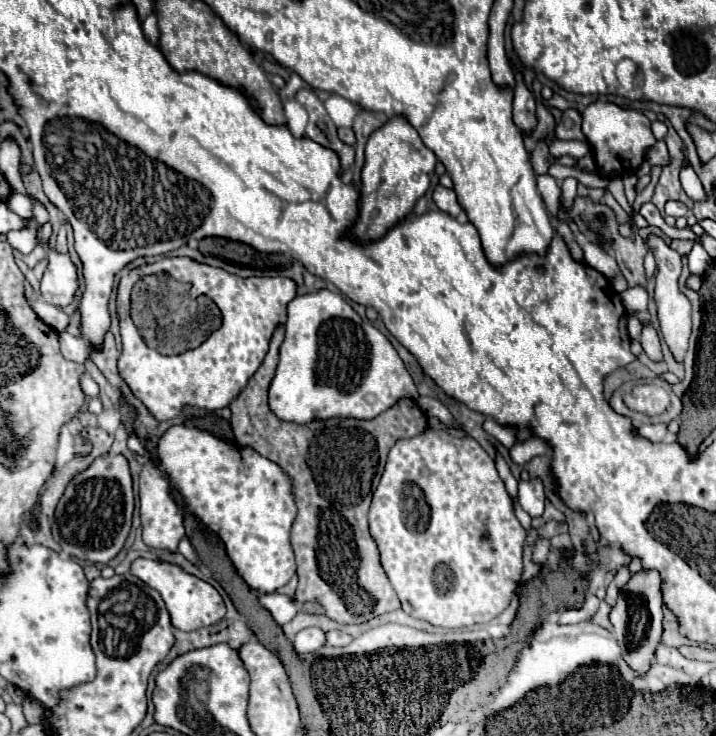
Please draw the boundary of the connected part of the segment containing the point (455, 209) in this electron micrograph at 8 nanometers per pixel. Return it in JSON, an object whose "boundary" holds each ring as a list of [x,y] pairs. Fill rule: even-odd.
{"boundary":[[[437,185],[435,191],[433,191],[433,201],[435,201],[437,209],[449,213],[451,217],[457,217],[461,213],[461,207],[457,203],[457,197],[455,197],[455,191],[453,189],[447,189],[443,185]]]}

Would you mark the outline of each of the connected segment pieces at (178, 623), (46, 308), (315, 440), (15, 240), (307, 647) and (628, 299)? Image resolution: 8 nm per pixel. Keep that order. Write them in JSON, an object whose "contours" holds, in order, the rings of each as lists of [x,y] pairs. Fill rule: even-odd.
{"contours":[[[[137,559],[131,567],[131,573],[135,577],[139,577],[145,585],[159,591],[159,595],[163,597],[167,611],[171,615],[173,627],[177,627],[181,631],[195,631],[195,629],[213,625],[213,623],[221,621],[221,617],[225,615],[225,603],[223,603],[221,595],[209,583],[185,573],[177,565],[167,565],[167,563],[151,561],[151,559]]],[[[29,299],[29,303],[38,317],[55,331],[65,331],[65,327],[69,325],[69,317],[61,309],[35,299]]],[[[279,325],[273,333],[269,353],[265,355],[261,367],[257,373],[249,379],[245,391],[241,391],[229,405],[231,409],[231,429],[235,439],[241,447],[253,447],[263,457],[279,463],[285,473],[293,479],[293,495],[297,503],[297,517],[291,527],[291,547],[297,559],[297,577],[299,587],[295,591],[295,601],[317,601],[323,605],[325,615],[337,623],[365,623],[369,617],[399,609],[399,599],[381,567],[379,551],[369,535],[367,525],[367,511],[373,495],[373,487],[377,485],[385,459],[389,449],[395,445],[395,441],[405,437],[415,437],[427,429],[427,417],[419,409],[419,405],[413,399],[401,399],[393,409],[387,409],[385,413],[377,415],[369,421],[357,421],[357,419],[313,419],[311,423],[297,425],[289,421],[281,421],[275,417],[275,413],[267,405],[267,389],[271,385],[271,379],[277,369],[279,361],[279,347],[283,343],[285,327]]],[[[29,221],[31,229],[23,229],[23,231],[9,231],[7,233],[7,241],[13,249],[17,249],[19,253],[27,255],[35,249],[35,221]]],[[[319,627],[303,629],[295,635],[293,647],[297,653],[313,653],[325,645],[325,633]]],[[[629,287],[621,293],[621,301],[627,313],[635,313],[643,325],[649,325],[649,311],[647,311],[647,291],[643,287]]]]}

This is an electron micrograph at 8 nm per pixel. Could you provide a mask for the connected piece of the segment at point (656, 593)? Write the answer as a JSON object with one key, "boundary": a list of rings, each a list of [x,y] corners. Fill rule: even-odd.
{"boundary":[[[653,569],[635,573],[619,591],[617,603],[609,611],[609,621],[611,633],[623,651],[625,663],[635,671],[635,675],[643,677],[655,659],[655,649],[663,635],[663,597],[659,573]]]}

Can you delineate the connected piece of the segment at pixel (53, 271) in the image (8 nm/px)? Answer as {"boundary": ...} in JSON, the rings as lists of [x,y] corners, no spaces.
{"boundary":[[[51,251],[49,265],[41,279],[41,293],[49,295],[53,305],[65,307],[73,301],[77,289],[79,289],[79,279],[75,263],[69,259],[69,255]]]}

